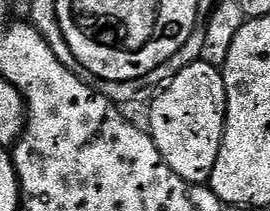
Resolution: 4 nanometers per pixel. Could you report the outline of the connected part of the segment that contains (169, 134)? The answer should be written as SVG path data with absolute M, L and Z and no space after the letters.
M198 60L181 70L181 74L169 81L158 95L160 96L151 104L151 117L148 118L146 127L161 158L171 167L173 174L177 174L187 184L206 185L211 179L217 154L221 150L227 121L227 91L222 71L209 66L204 60Z

